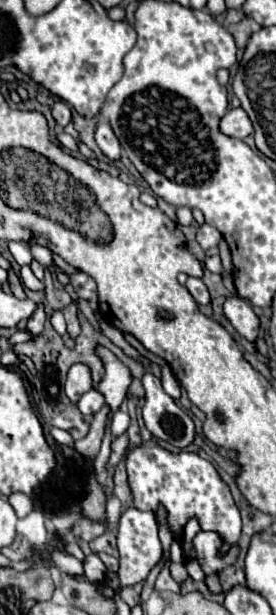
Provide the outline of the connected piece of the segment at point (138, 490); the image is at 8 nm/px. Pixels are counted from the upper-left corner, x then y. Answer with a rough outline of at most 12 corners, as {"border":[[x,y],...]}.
{"border":[[127,453],[133,507],[213,531],[225,555],[241,537],[229,485],[197,453]]}

